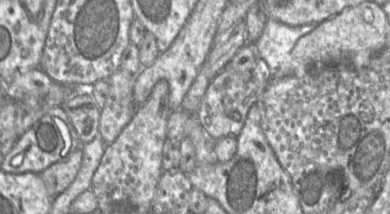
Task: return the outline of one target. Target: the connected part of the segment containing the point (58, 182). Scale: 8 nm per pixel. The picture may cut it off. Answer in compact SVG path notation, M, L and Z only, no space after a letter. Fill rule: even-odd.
M82 145L64 161L53 163L40 173L48 193L55 198L63 192L77 176L82 162Z

